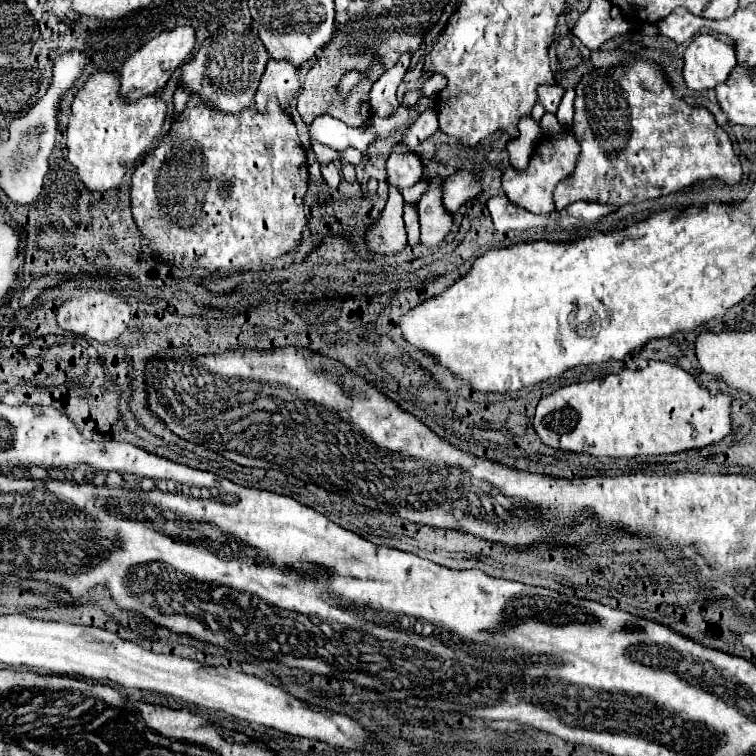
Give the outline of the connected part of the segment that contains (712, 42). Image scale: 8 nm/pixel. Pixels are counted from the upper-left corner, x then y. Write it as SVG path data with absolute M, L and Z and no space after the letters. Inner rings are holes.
M712 34L694 36L684 52L684 82L694 92L704 92L724 82L736 66L734 48Z

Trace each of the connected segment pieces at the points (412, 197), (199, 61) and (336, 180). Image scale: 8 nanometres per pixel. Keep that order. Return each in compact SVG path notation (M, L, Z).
M420 180L416 186L400 190L400 194L404 196L404 202L406 202L406 204L418 204L420 198L428 192L428 186L430 186L430 180Z
M232 22L222 28L220 36L206 38L198 52L192 56L192 60L180 68L182 74L178 86L188 90L190 94L200 94L202 102L208 108L236 114L254 104L254 96L268 60L270 54L264 50L264 44L254 34L254 30L244 24Z
M332 162L326 164L326 166L322 166L322 178L324 178L324 182L326 182L332 190L338 190L338 184L340 184L340 180L342 180L338 168L336 168Z

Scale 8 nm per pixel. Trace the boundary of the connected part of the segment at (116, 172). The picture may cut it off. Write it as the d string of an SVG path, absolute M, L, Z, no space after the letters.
M98 72L88 78L84 88L76 94L72 102L72 114L68 120L68 162L76 168L78 178L86 186L88 192L108 192L116 186L120 186L124 174L136 166L142 154L148 154L156 148L156 142L162 132L166 116L166 104L158 96L148 96L140 98L134 104L124 104L118 94L118 72Z

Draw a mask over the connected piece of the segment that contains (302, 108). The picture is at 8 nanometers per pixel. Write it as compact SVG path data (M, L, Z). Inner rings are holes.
M306 74L306 80L304 80L304 86L296 98L296 104L298 104L298 114L300 118L308 124L310 120L314 120L316 116L322 116L322 114L330 114L338 120L342 120L344 124L348 126L362 126L366 124L368 116L370 116L370 104L368 104L368 92L370 92L370 86L372 82L360 82L360 86L356 86L346 98L340 98L336 94L336 84L338 80L342 78L342 74Z

